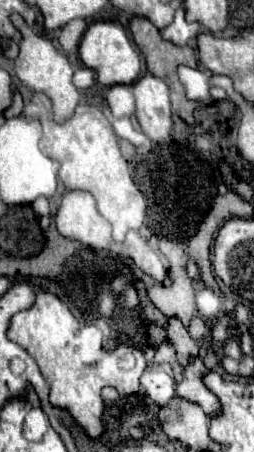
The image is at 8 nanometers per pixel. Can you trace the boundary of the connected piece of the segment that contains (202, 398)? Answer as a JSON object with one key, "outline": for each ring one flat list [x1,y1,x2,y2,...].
{"outline":[[194,358,192,364,186,366,184,378,176,384,176,394,186,396,186,400,194,400,196,404,202,404,210,416,216,416,220,412,218,398,202,384,202,372,206,372,206,366,202,358]]}

